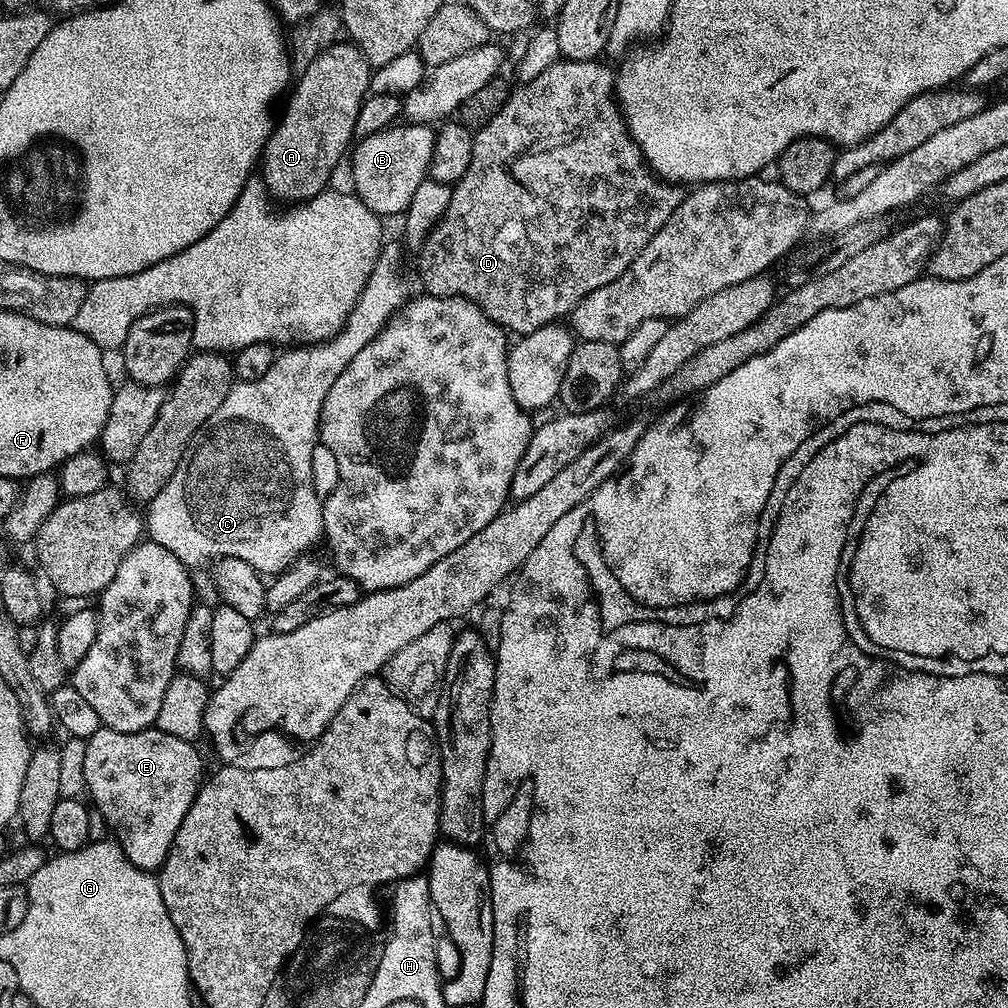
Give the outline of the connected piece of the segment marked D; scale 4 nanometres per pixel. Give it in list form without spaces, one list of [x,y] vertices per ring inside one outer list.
[[[561,59],[552,64],[533,80],[521,83],[521,88],[517,87],[511,93],[498,114],[475,133],[470,166],[466,166],[466,174],[462,174],[462,178],[452,188],[450,206],[418,248],[420,280],[424,283],[423,291],[427,295],[460,296],[463,300],[473,300],[501,328],[509,333],[516,332],[515,334],[525,336],[547,324],[563,321],[576,309],[578,302],[586,298],[586,294],[594,294],[594,290],[618,279],[625,270],[631,268],[638,254],[642,254],[646,242],[650,242],[650,238],[658,234],[670,214],[678,210],[678,206],[684,201],[685,189],[679,183],[661,180],[648,167],[640,147],[634,143],[628,132],[628,121],[614,95],[613,69],[611,72],[606,65],[600,63],[599,59]]]

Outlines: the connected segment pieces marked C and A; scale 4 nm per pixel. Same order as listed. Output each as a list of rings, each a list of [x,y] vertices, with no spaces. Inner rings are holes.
[[[392,222],[387,225],[386,231],[382,236],[380,245],[380,257],[376,259],[376,264],[372,268],[372,272],[368,275],[368,281],[364,287],[364,292],[358,298],[358,302],[354,306],[354,310],[346,318],[346,322],[342,326],[342,330],[337,336],[331,336],[328,341],[322,344],[306,344],[303,346],[292,346],[287,350],[281,351],[277,355],[274,366],[270,366],[270,370],[266,370],[263,378],[258,378],[258,382],[236,382],[233,383],[230,394],[226,394],[226,402],[222,402],[222,406],[218,406],[218,410],[214,410],[214,414],[204,423],[198,430],[191,442],[188,443],[186,454],[182,458],[182,462],[178,462],[178,470],[174,470],[174,474],[170,478],[170,482],[166,482],[166,486],[162,486],[162,490],[154,497],[146,508],[146,536],[149,541],[156,537],[156,530],[166,526],[166,500],[170,502],[170,490],[176,490],[176,504],[178,506],[186,506],[190,522],[194,526],[194,548],[195,551],[204,552],[204,556],[209,562],[215,561],[217,557],[233,556],[242,562],[250,562],[250,566],[254,566],[254,570],[263,574],[268,578],[275,578],[296,559],[297,556],[307,553],[308,547],[317,539],[318,541],[324,535],[324,523],[322,522],[322,496],[316,493],[316,484],[312,481],[312,459],[316,456],[316,448],[318,449],[318,437],[320,435],[320,411],[326,402],[326,394],[330,390],[330,386],[334,386],[334,382],[338,378],[338,374],[342,374],[342,370],[346,370],[346,366],[350,366],[350,362],[354,362],[354,357],[360,353],[365,346],[370,346],[370,342],[374,342],[374,338],[386,326],[386,322],[391,316],[400,310],[403,304],[407,304],[413,295],[412,288],[408,285],[407,280],[400,276],[400,263],[404,260],[404,250],[400,246],[402,237],[404,236],[404,226],[400,222]],[[156,518],[162,518],[162,522],[158,524]]]
[[[337,42],[325,47],[323,52],[317,54],[309,64],[303,65],[300,81],[291,89],[287,97],[288,105],[284,113],[279,113],[278,123],[273,127],[272,135],[268,137],[262,157],[264,173],[262,179],[268,187],[269,197],[284,206],[303,204],[305,200],[314,198],[319,192],[325,191],[340,164],[340,159],[345,159],[350,145],[356,136],[356,123],[358,110],[364,104],[365,96],[369,95],[368,83],[374,75],[373,69],[364,59],[360,49],[351,42]]]

